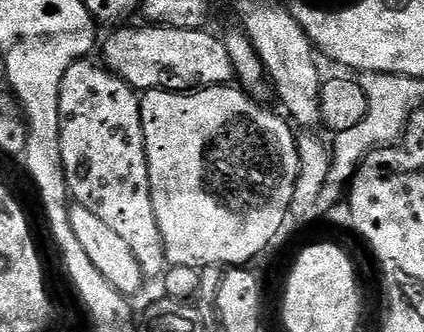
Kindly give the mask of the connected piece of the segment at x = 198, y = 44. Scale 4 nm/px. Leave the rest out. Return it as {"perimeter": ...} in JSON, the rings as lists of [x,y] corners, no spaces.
{"perimeter":[[[120,25],[116,31],[104,43],[103,66],[122,81],[131,85],[133,91],[143,93],[146,91],[179,91],[191,93],[203,91],[205,87],[223,87],[231,84],[236,79],[234,65],[231,64],[230,54],[226,51],[226,45],[219,34],[211,35],[211,30],[201,29],[174,29],[159,25],[143,25],[144,27],[132,27],[133,25]]]}

